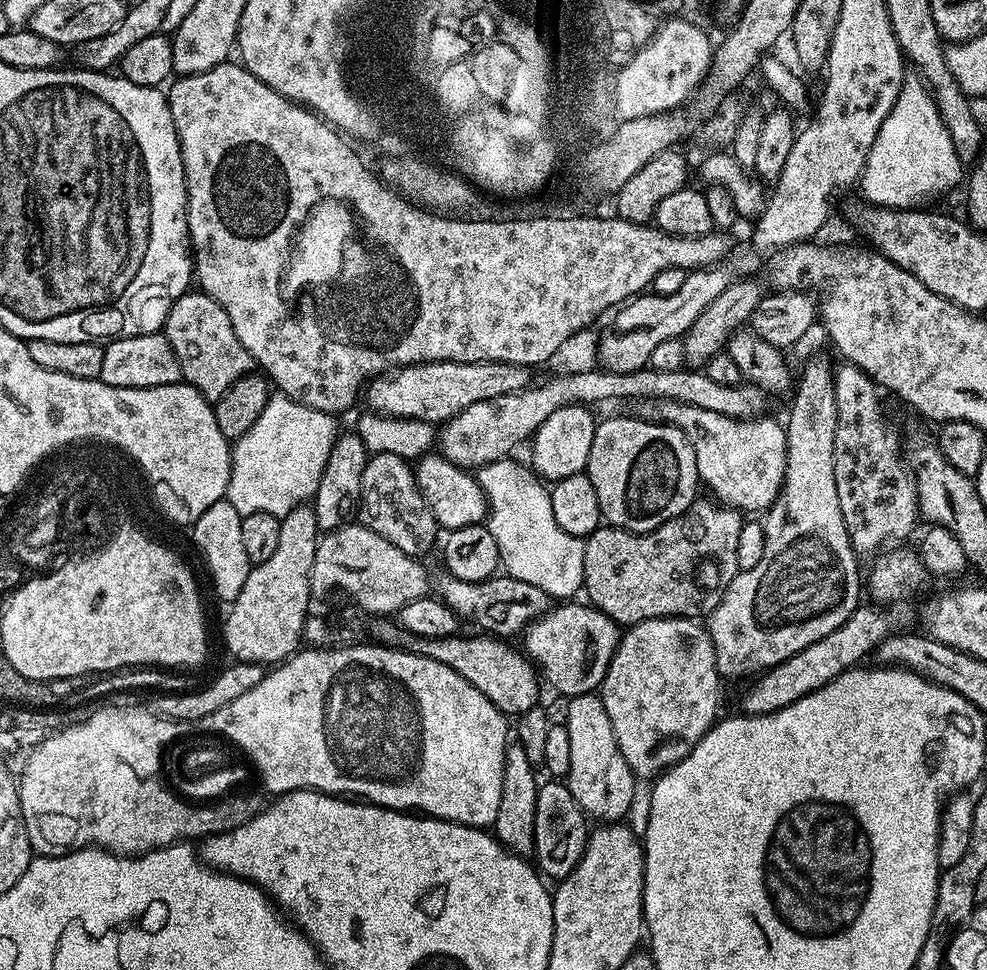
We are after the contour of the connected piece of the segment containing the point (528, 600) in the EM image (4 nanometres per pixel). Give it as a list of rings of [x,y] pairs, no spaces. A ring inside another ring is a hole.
[[[441,574],[436,580],[434,592],[461,621],[469,620],[480,627],[477,629],[497,638],[512,638],[515,632],[516,635],[523,633],[532,621],[544,615],[550,608],[550,597],[542,589],[507,574],[497,574],[477,584]]]

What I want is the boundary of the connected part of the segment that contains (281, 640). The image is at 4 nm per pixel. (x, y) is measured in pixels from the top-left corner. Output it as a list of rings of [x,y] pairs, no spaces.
[[[302,503],[290,514],[280,517],[278,530],[278,546],[267,562],[253,564],[248,569],[246,586],[242,586],[242,594],[231,601],[228,617],[224,620],[224,644],[232,655],[233,661],[242,664],[263,664],[275,666],[288,659],[301,647],[300,636],[305,635],[310,609],[308,603],[314,599],[312,591],[312,567],[316,544],[322,533],[318,526],[318,518],[314,518],[311,503]]]

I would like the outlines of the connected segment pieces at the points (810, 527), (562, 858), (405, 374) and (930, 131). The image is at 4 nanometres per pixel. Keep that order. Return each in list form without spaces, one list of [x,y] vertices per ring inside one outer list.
[[[817,354],[805,361],[805,368],[801,376],[799,373],[791,397],[792,406],[786,419],[788,453],[784,484],[780,488],[780,495],[767,509],[762,520],[766,534],[762,562],[745,572],[737,571],[728,591],[706,620],[716,655],[716,669],[724,678],[751,677],[788,660],[798,654],[798,650],[806,650],[806,646],[814,646],[814,642],[826,638],[826,634],[834,634],[834,630],[838,630],[838,626],[852,617],[854,610],[862,604],[860,572],[856,569],[858,557],[848,540],[846,522],[838,506],[834,478],[834,439],[837,434],[838,410],[832,378],[834,368],[824,356]]]
[[[556,778],[547,782],[549,784],[541,783],[536,789],[534,864],[549,881],[559,882],[572,873],[574,866],[578,866],[584,856],[590,835],[590,820],[578,806],[578,802],[574,802],[574,794],[570,794],[567,783]]]
[[[432,361],[408,364],[390,373],[373,377],[365,387],[364,400],[373,413],[397,418],[412,418],[441,424],[457,416],[474,402],[488,401],[529,387],[531,372],[525,365],[502,362],[450,363]]]
[[[905,79],[898,94],[898,102],[886,114],[874,146],[866,158],[864,172],[860,175],[858,188],[864,191],[864,200],[878,208],[908,210],[915,200],[923,196],[936,196],[961,183],[962,165],[954,150],[954,142],[940,117],[938,106],[932,101],[923,80]]]

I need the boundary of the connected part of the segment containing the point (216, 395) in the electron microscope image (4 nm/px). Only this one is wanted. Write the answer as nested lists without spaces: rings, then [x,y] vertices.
[[[189,290],[177,298],[166,318],[162,334],[178,358],[183,383],[198,389],[210,402],[219,400],[231,384],[238,382],[238,378],[253,371],[250,350],[238,342],[238,334],[234,334],[234,326],[230,326],[226,310],[222,310],[222,306],[218,306],[214,298],[204,295],[203,291]]]

